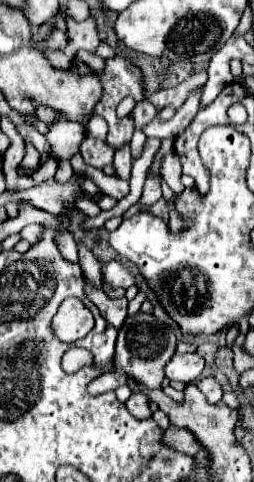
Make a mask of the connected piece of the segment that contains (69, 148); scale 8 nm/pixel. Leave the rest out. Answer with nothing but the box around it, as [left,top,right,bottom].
[45,121,85,160]

